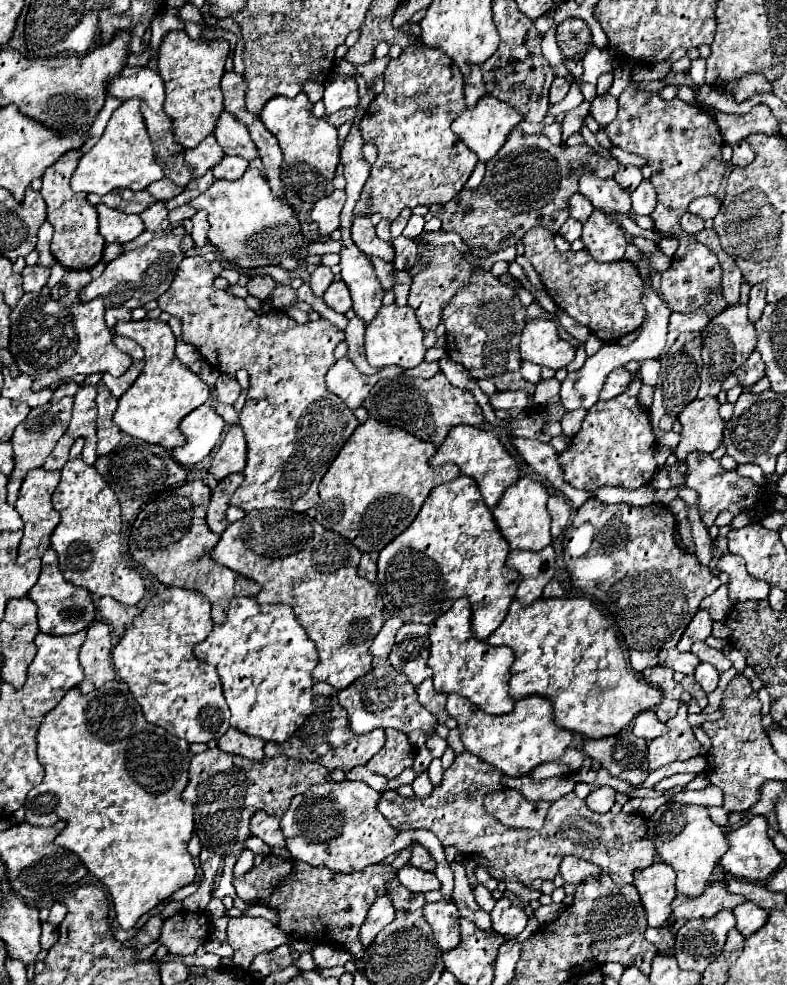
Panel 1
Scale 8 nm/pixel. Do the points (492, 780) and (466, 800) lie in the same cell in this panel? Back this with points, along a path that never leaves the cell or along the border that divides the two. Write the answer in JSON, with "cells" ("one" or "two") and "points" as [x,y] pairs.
{"cells":"one","points":[[482,790]]}

